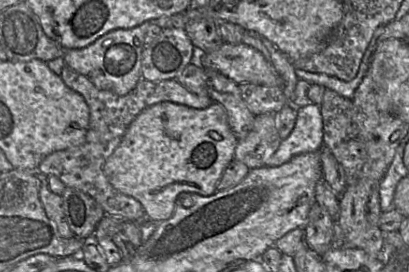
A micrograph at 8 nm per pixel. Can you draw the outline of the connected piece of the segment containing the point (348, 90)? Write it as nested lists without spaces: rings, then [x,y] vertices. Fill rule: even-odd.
[[[379,26],[373,33],[369,46],[363,55],[358,72],[351,81],[342,81],[336,77],[332,77],[323,73],[312,73],[299,68],[295,68],[295,74],[297,78],[303,79],[310,84],[317,84],[325,88],[331,89],[338,93],[340,96],[352,100],[355,90],[360,85],[363,77],[365,76],[370,67],[371,58],[373,56],[377,40],[384,31],[385,27]]]

